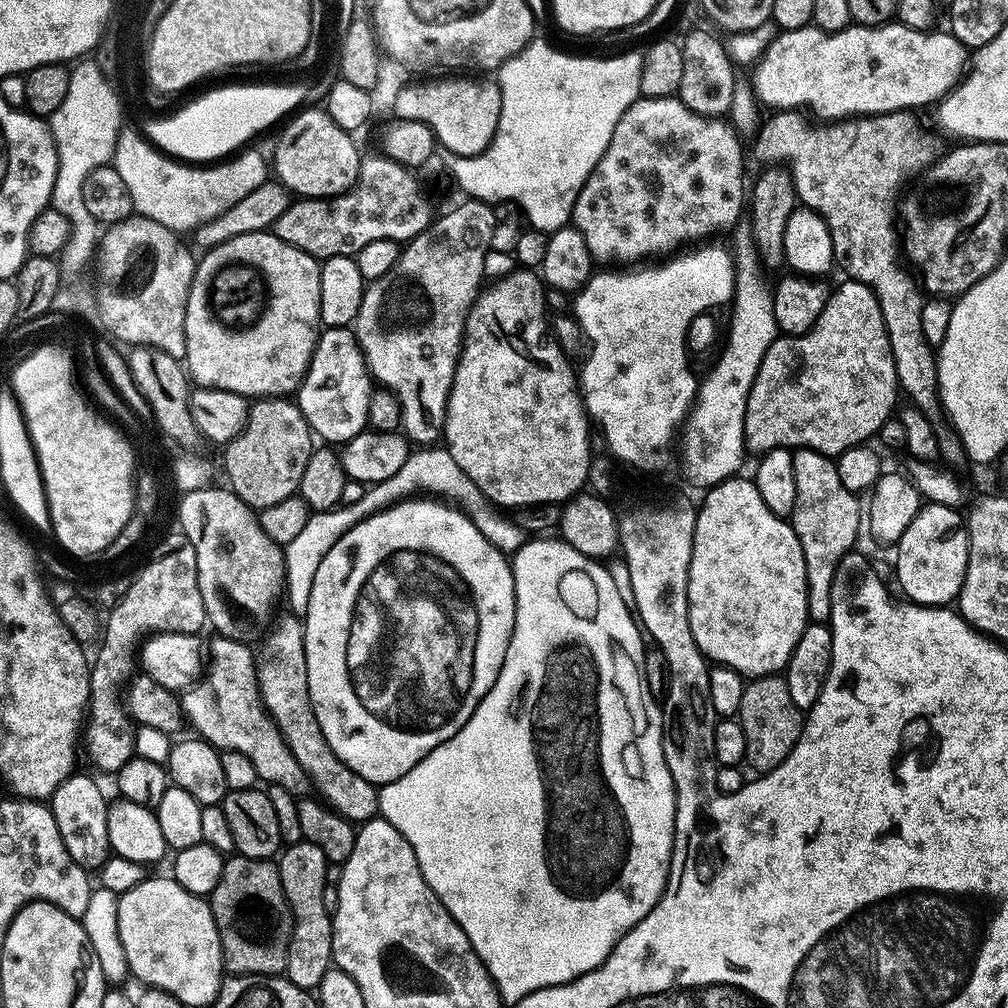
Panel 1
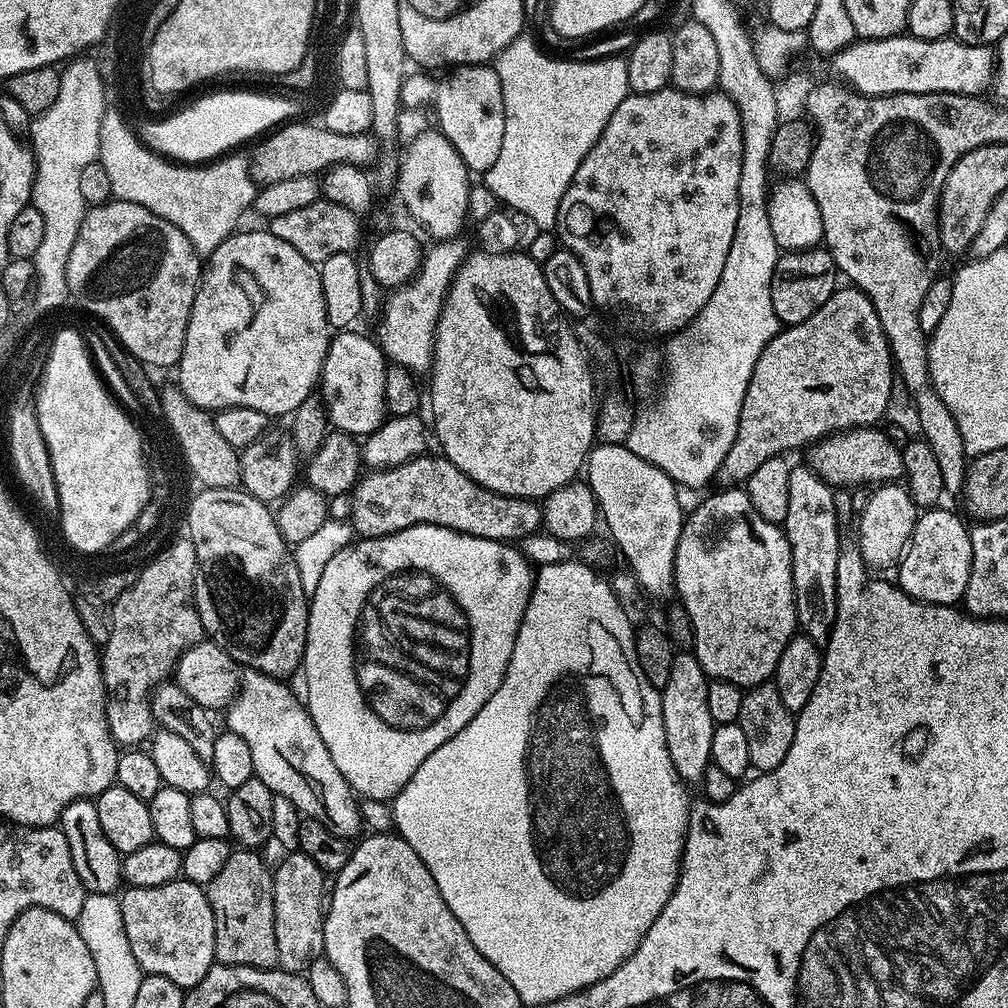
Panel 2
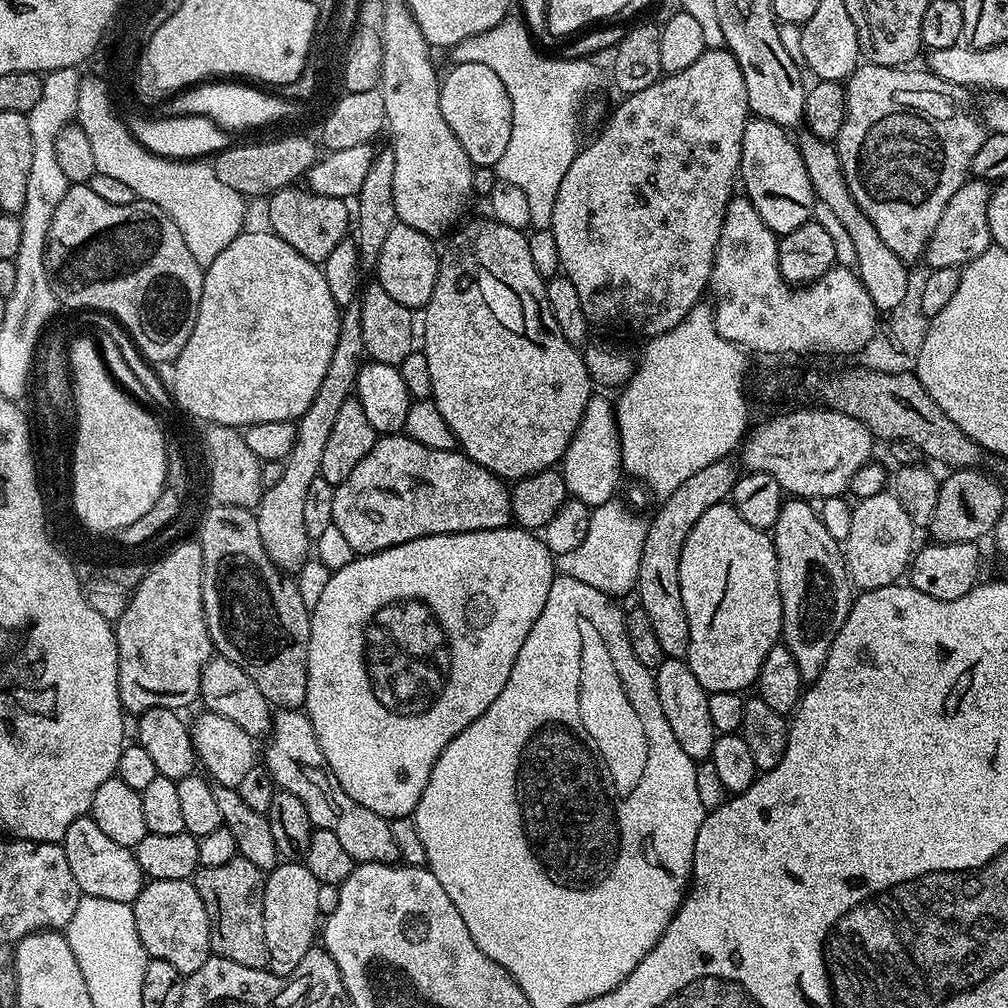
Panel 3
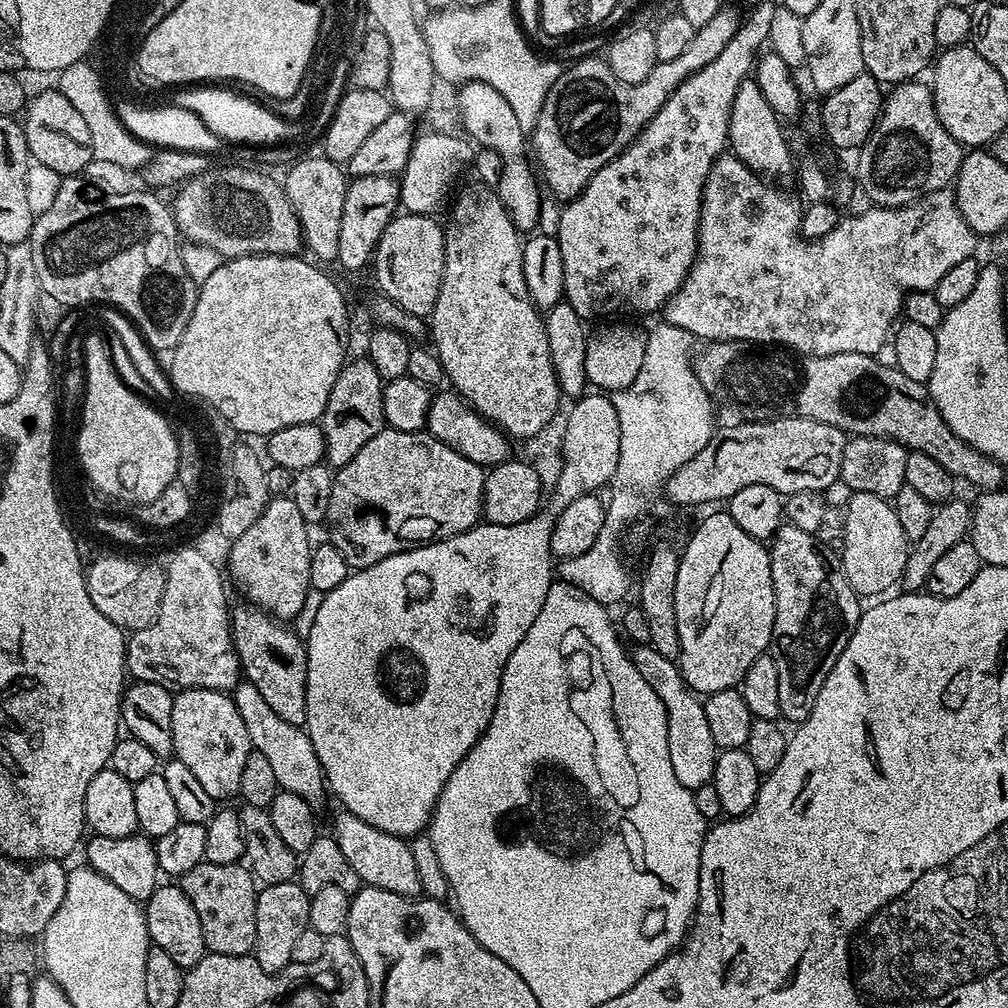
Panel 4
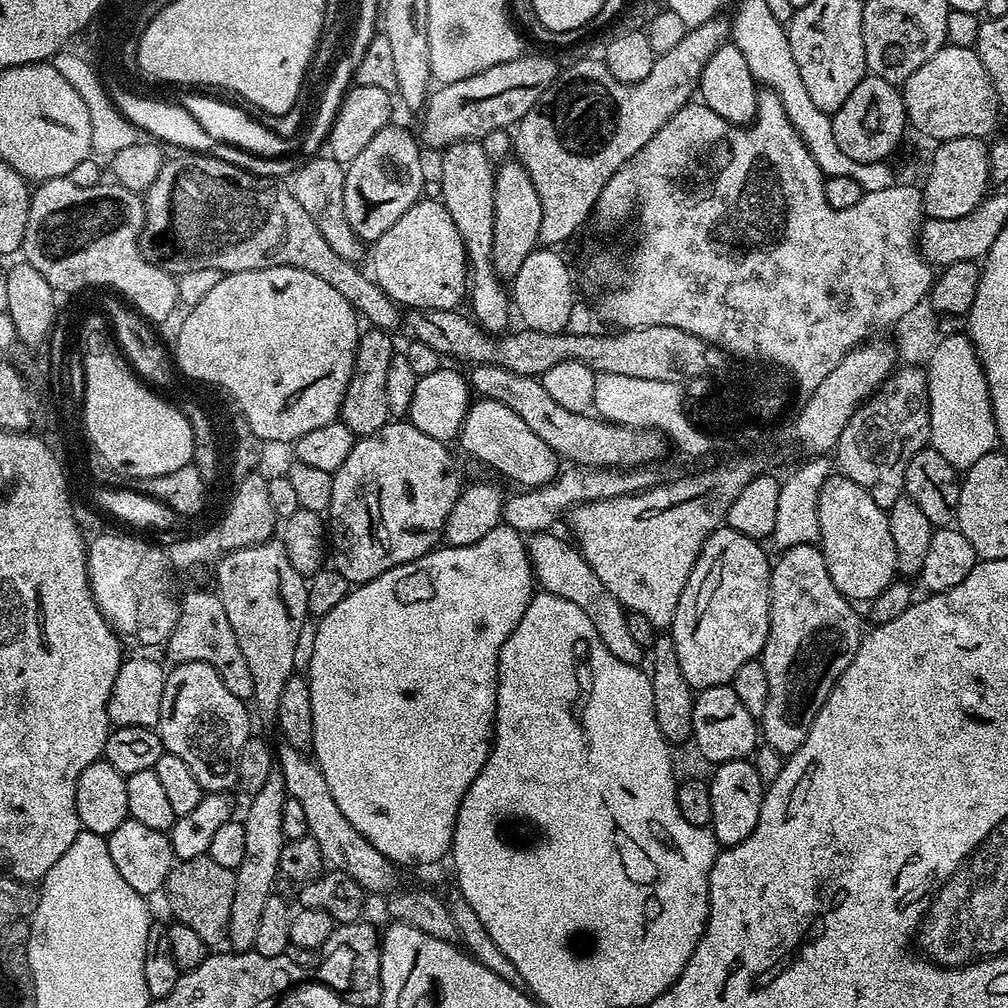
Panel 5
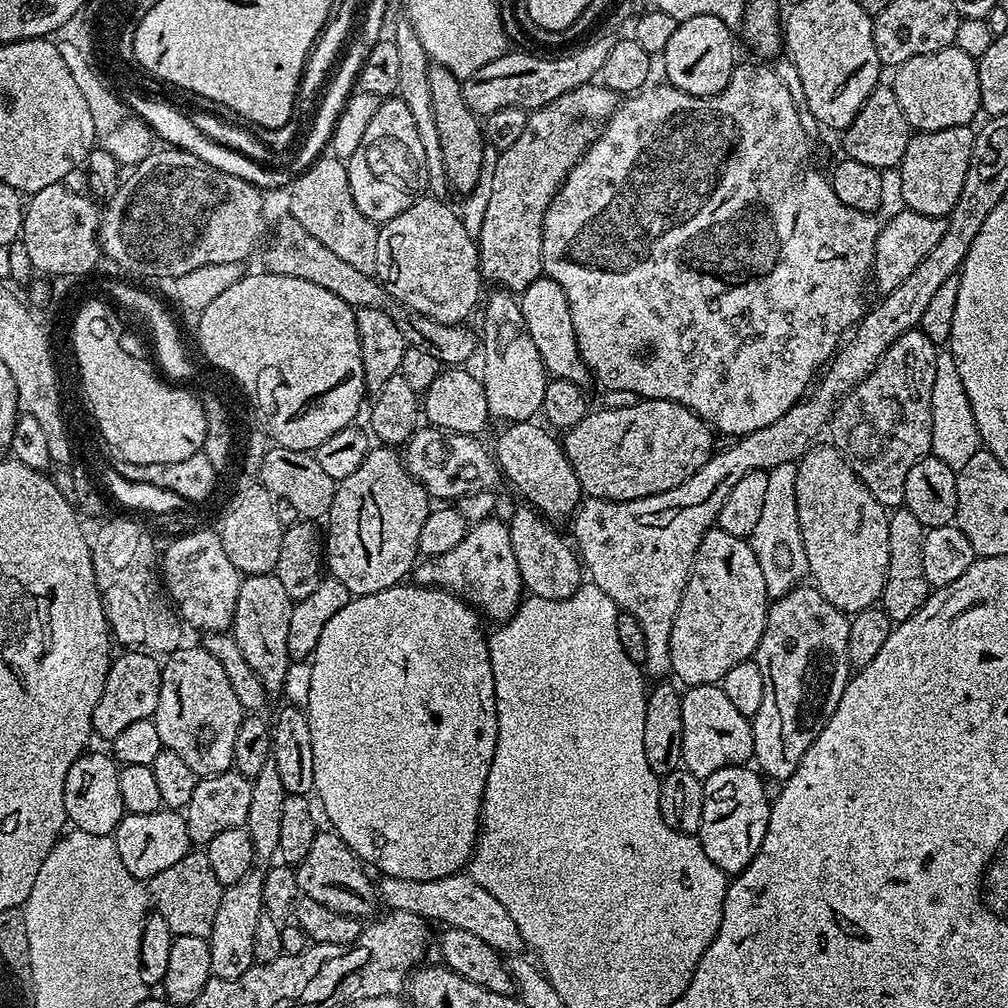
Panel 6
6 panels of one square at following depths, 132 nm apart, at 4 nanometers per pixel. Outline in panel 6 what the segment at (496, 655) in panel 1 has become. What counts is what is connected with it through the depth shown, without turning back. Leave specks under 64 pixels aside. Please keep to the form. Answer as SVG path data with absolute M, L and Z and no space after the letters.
M401 582L378 594L352 598L326 623L316 651L310 657L312 673L306 711L310 722L310 742L314 746L314 792L320 795L320 804L332 823L329 824L331 831L337 832L365 865L376 867L377 873L411 880L437 880L457 875L463 869L460 867L463 864L465 867L476 851L488 768L492 765L498 738L496 691L488 657L488 636L480 629L479 619L477 609L453 592L426 588L415 582Z

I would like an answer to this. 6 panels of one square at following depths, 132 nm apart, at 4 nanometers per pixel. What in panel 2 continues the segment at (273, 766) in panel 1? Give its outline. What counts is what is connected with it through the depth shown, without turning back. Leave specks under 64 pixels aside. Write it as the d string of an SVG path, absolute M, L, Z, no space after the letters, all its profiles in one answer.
M245 671L240 690L226 709L227 731L238 734L250 746L254 774L270 786L273 796L290 798L301 817L322 822L336 836L359 837L362 821L357 797L342 778L342 770L334 766L334 758L330 758L330 750L326 750L326 742L322 742L301 697L299 700L284 684L275 676Z

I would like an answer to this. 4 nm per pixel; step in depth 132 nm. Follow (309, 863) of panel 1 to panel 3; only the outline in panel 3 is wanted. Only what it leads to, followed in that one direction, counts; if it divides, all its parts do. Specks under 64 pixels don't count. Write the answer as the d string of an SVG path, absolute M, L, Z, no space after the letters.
M280 862L267 873L262 906L262 926L266 930L268 951L267 971L287 978L296 971L299 964L309 959L308 951L315 940L317 943L318 925L322 920L320 892L322 885L303 862Z

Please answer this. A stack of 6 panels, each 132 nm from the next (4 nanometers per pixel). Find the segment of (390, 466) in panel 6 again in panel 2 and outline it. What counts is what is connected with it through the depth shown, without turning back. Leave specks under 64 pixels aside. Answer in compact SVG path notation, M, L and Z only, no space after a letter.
M432 455L415 456L393 468L369 471L357 483L350 496L350 523L361 537L385 536L415 524L437 524L501 542L519 542L541 531L542 508L537 501L494 494L462 474L443 455Z

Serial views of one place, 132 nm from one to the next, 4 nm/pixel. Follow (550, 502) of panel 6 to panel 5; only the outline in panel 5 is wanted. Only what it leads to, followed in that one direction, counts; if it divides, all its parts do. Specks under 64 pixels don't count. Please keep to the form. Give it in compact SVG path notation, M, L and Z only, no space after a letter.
M477 399L469 403L468 413L460 427L458 444L488 468L501 472L508 480L517 480L525 489L549 484L558 475L558 457L510 406L497 400Z

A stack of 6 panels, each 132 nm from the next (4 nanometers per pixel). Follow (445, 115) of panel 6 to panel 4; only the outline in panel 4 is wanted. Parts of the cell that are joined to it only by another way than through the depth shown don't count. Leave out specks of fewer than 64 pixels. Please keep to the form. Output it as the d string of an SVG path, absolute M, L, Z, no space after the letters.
M475 186L468 188L452 204L452 221L444 228L444 269L442 270L442 286L438 290L438 302L434 302L434 310L430 317L430 344L440 360L440 365L444 367L444 374L449 384L455 391L459 392L462 399L472 407L472 409L483 416L507 434L513 441L525 442L532 435L537 434L552 418L557 411L562 408L562 393L558 386L558 378L554 374L554 366L550 358L550 342L546 338L544 329L544 316L541 309L537 308L535 302L530 298L530 290L526 290L526 274L522 274L522 254L524 246L522 243L521 229L514 226L506 206L500 201L499 191Z

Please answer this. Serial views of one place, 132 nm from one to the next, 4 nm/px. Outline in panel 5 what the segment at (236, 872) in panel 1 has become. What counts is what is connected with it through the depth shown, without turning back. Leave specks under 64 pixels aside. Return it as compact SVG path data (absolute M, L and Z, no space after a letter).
M205 854L179 861L170 870L162 896L168 899L168 908L172 911L171 919L177 924L190 926L190 930L194 930L194 934L198 934L198 938L202 938L202 942L208 945L209 949L216 950L228 939L235 885L235 871L226 866L218 866L218 862Z

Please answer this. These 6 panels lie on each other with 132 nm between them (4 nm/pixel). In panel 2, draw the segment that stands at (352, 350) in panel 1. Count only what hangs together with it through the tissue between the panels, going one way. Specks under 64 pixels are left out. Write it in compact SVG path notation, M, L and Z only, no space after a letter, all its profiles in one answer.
M340 330L328 341L328 353L324 369L320 371L319 391L324 391L322 404L326 409L329 425L335 431L347 432L348 435L363 438L378 430L386 419L388 411L388 399L386 398L386 370L389 361L386 359L384 351L380 349L379 343L368 336L363 336L357 330Z

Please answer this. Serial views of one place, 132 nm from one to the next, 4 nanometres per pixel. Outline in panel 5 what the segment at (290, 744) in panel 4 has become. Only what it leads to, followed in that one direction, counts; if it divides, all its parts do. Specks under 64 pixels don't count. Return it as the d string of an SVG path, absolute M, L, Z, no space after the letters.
M281 743L279 747L278 771L284 775L284 785L291 800L302 805L302 811L306 813L308 835L314 838L314 842L318 842L318 850L325 865L342 874L350 874L350 878L354 878L354 882L358 882L365 893L395 893L401 887L401 869L378 850L374 850L374 846L366 842L366 838L362 838L354 826L350 826L346 814L338 810L338 802L334 802L334 794L330 794L330 786L326 786L326 778L315 759L308 752L299 752L289 744Z

